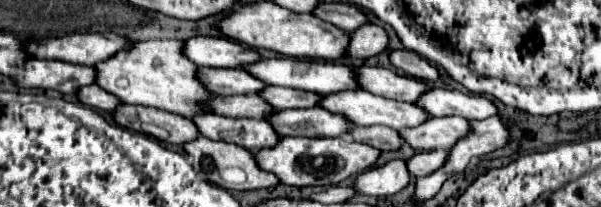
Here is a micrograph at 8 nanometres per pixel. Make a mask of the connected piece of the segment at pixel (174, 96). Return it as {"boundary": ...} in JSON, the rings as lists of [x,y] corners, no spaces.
{"boundary":[[[146,40],[136,42],[130,52],[118,52],[112,60],[96,64],[98,86],[128,104],[162,108],[186,118],[202,114],[202,102],[210,98],[196,78],[196,66],[184,56],[180,40]]]}

